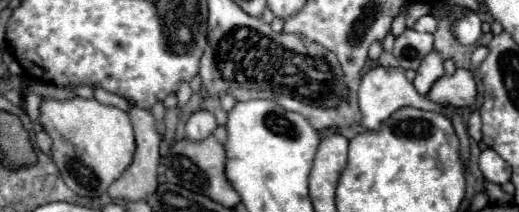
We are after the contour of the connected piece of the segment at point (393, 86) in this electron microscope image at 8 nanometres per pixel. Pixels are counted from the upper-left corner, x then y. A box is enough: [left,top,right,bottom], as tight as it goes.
[358,65,442,129]

